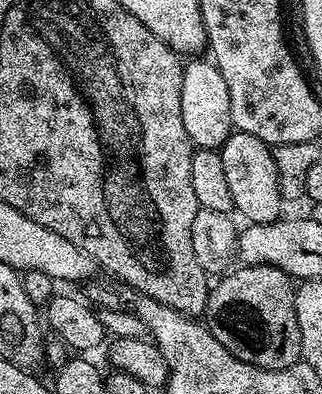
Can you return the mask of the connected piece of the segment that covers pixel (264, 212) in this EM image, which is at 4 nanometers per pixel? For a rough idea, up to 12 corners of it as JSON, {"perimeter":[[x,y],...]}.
{"perimeter":[[232,131],[221,149],[234,211],[272,224],[285,201],[272,145]]}

